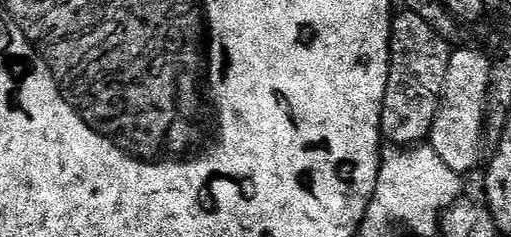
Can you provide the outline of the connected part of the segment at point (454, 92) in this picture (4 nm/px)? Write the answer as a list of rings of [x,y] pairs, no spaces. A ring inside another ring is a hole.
[[[457,47],[450,58],[450,66],[446,66],[446,82],[442,86],[438,114],[434,118],[430,147],[436,151],[438,158],[442,158],[442,162],[446,162],[446,166],[450,166],[450,170],[461,174],[467,174],[479,162],[480,146],[482,147],[485,143],[484,121],[487,114],[487,92],[491,64],[491,59],[487,55],[484,57],[478,49]]]

